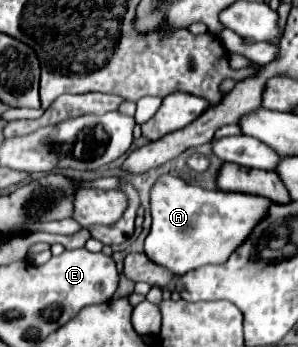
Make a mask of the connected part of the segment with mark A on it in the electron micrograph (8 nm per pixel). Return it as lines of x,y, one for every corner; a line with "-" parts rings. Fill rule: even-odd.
169,174
159,176
151,188
153,226
145,238
145,254
177,276
205,264
223,264
231,256
231,250
237,250
239,242
251,234
255,222
267,214
267,206
271,204
263,196
205,190

